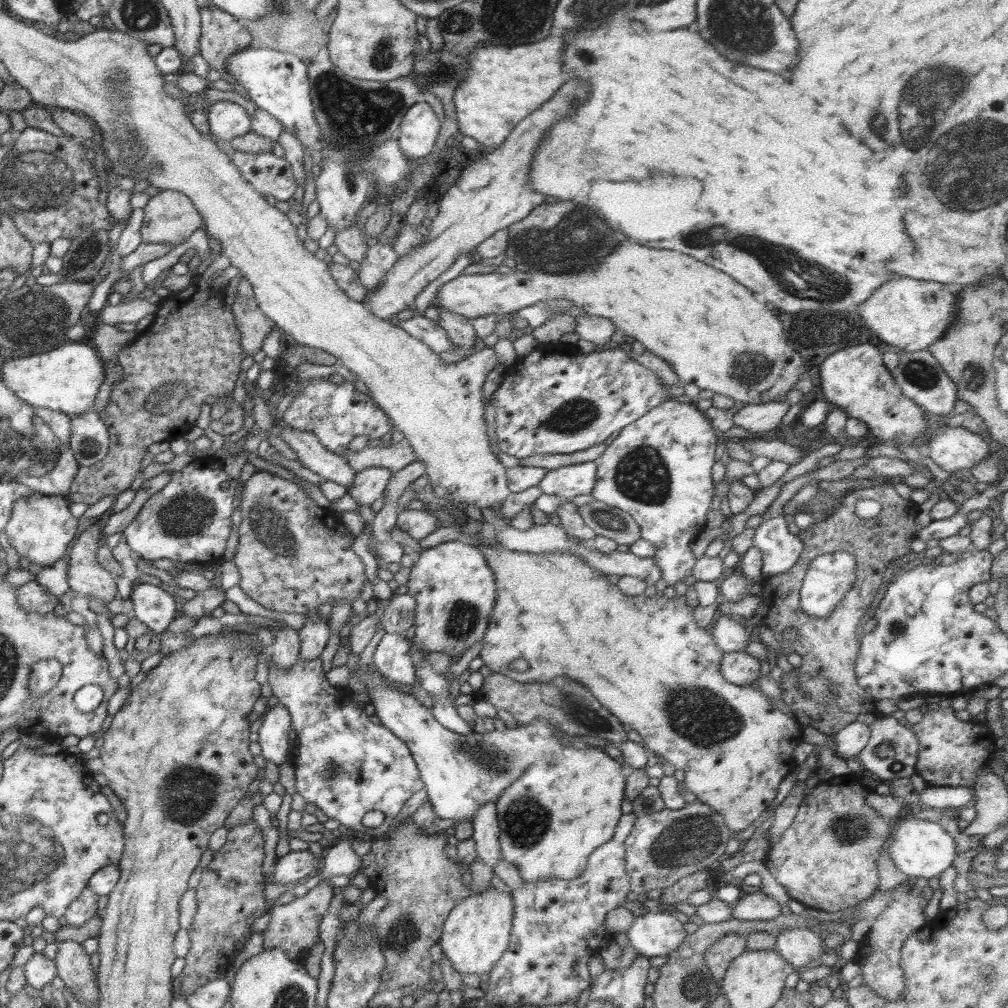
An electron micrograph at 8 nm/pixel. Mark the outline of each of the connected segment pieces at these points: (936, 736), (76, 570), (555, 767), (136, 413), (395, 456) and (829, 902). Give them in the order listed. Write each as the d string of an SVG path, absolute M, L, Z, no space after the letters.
M950 707L929 710L920 722L912 725L919 742L915 772L932 786L967 786L974 784L978 768L988 766L993 754L996 735L990 723L962 721Z
M94 521L80 531L69 548L67 579L70 588L80 595L96 597L108 604L119 594L116 578L97 561L102 541L102 528Z
M564 747L561 754L534 759L534 766L530 765L521 777L511 782L495 802L502 857L518 870L525 882L580 878L589 865L590 856L614 836L623 815L621 804L625 798L627 772L618 761L598 747Z
M216 271L211 280L204 280L201 276L193 277L186 289L171 292L162 299L162 307L154 314L152 326L146 330L146 334L136 336L118 354L117 362L124 370L124 377L120 384L112 385L108 406L98 413L108 430L109 452L97 466L79 468L65 496L70 503L83 502L92 505L104 496L114 494L116 497L118 493L128 490L138 476L141 462L150 445L184 437L196 426L201 407L210 396L221 398L232 395L241 372L240 363L246 354L232 309L222 302L225 296L220 292L218 276L219 272Z
M403 439L398 444L384 447L382 444L372 448L367 445L360 452L346 450L341 455L348 461L354 470L364 470L370 467L389 468L392 472L402 470L409 463L417 461L416 454L412 452L408 442Z
M850 772L812 787L803 797L792 824L776 844L769 846L762 861L786 893L806 908L828 913L854 909L877 891L877 860L894 822L867 805L866 795L874 789L868 789L862 779L863 775Z

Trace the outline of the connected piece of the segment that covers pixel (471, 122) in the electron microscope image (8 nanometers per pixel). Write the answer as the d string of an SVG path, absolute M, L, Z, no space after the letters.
M546 38L538 44L524 46L478 46L470 54L470 68L467 68L466 78L454 91L453 101L456 107L459 132L477 140L485 150L499 147L514 127L531 112L541 108L550 100L563 85L567 76L563 71L564 40L562 38Z

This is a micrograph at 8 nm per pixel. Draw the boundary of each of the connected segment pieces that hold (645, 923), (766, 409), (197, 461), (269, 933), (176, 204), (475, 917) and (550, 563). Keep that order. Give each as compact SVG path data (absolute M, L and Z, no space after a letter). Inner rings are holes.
M660 909L635 917L626 935L638 954L649 958L669 955L688 936L673 912Z
M768 402L768 404L748 404L740 408L734 415L734 426L741 427L747 432L768 432L782 427L782 419L786 416L790 405L787 402Z
M195 457L182 471L174 471L170 482L146 500L136 519L123 531L134 556L152 561L170 558L203 564L222 561L226 540L232 531L231 516L235 511L234 490L237 486L237 481L224 471L223 463L213 457Z
M327 881L309 890L303 898L296 898L290 904L280 903L269 910L270 922L262 932L264 934L263 948L281 948L294 962L304 964L310 947L319 941L319 926L333 898L333 890Z
M163 190L151 197L143 211L142 243L166 243L175 247L203 226L202 217L192 201L175 190Z
M496 888L478 894L470 894L458 906L454 906L443 925L443 934L438 946L452 966L462 974L477 974L481 977L496 966L504 954L512 933L514 904L510 893Z
M424 473L420 478L411 482L411 488L415 490L415 498L425 502L425 510L434 515L438 519L438 527L463 527L464 534L462 539L474 544L476 548L481 550L483 557L486 559L487 565L492 569L494 578L496 578L496 592L498 598L495 602L494 614L491 614L490 621L487 626L487 631L484 636L484 645L482 645L479 658L484 661L493 673L508 676L512 680L517 680L521 683L532 681L550 682L553 677L568 676L576 682L580 682L582 686L586 686L588 690L596 697L596 700L607 708L622 724L628 729L636 730L644 739L645 746L650 753L655 753L658 756L664 756L665 759L675 766L677 773L683 780L683 784L687 790L693 792L697 796L697 800L711 806L719 814L730 816L730 826L727 826L733 833L740 832L752 825L764 810L767 810L769 804L774 800L778 792L780 782L788 774L794 772L798 764L793 759L793 750L803 742L802 734L804 727L797 721L796 717L790 718L783 711L780 711L776 705L767 699L760 688L753 688L752 685L746 688L738 686L727 681L720 672L722 658L724 653L722 649L716 646L713 641L713 636L709 629L703 629L695 623L693 608L686 603L686 597L676 595L673 598L668 598L663 593L656 593L653 597L646 595L628 596L625 595L617 584L610 583L606 579L606 575L595 568L592 568L586 559L570 554L566 551L554 551L551 553L531 553L511 551L504 548L500 543L489 546L477 541L478 526L470 523L463 523L456 520L452 516L452 509L457 508L451 502L440 498L434 491L429 481L429 476ZM514 660L526 660L526 664L530 668L526 671L519 672L512 670L510 664L514 664Z

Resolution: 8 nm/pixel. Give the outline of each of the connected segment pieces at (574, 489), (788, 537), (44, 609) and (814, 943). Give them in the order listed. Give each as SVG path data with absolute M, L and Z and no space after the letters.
M594 461L550 469L537 484L544 494L554 494L570 501L579 494L591 494L596 484Z
M784 515L763 521L753 536L753 546L762 551L762 576L769 577L790 570L804 543L799 535L789 531Z
M35 580L28 581L24 585L15 588L19 607L29 613L46 614L55 610L58 606L59 597L48 592L46 588L40 586Z
M807 928L784 930L776 936L776 950L794 968L818 962L820 956L829 950L824 944L824 935Z

